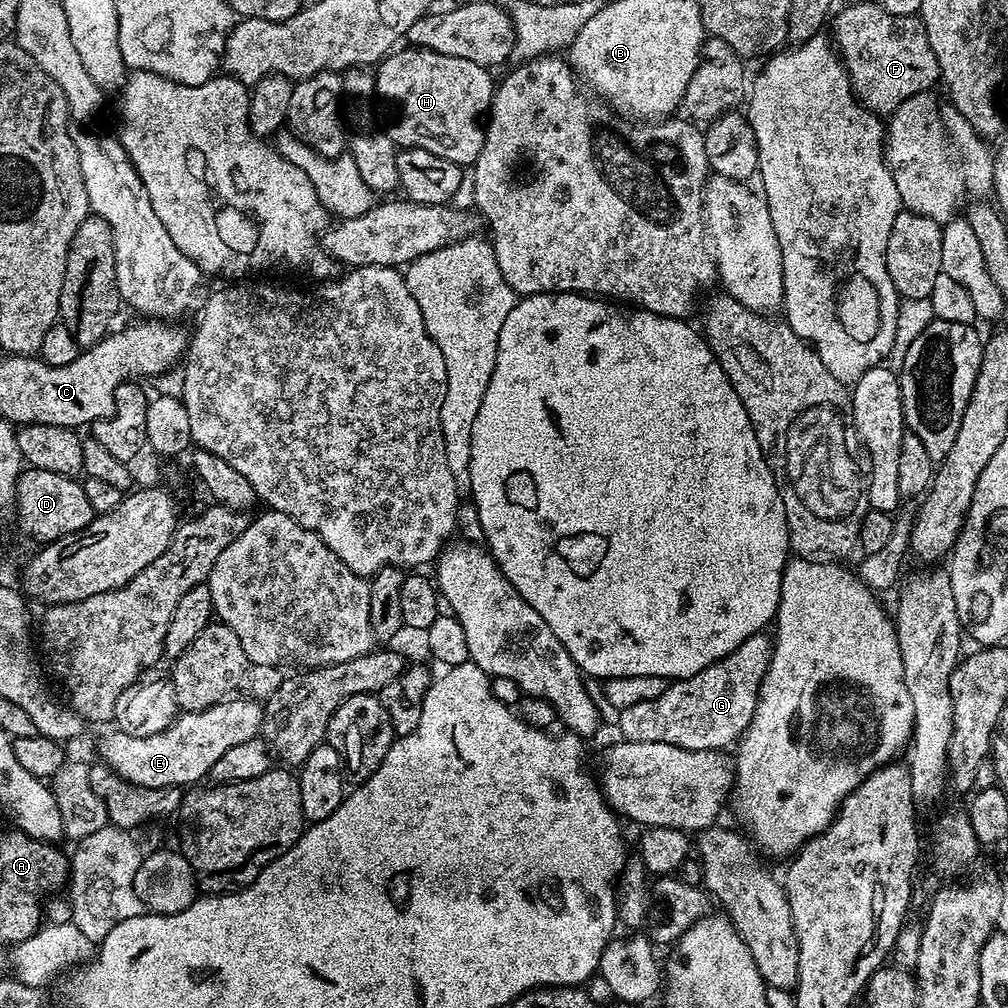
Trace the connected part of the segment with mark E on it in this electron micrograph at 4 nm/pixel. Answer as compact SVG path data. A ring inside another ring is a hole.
M240 699L223 700L197 712L181 711L172 725L158 734L131 737L130 734L112 730L109 736L100 740L99 759L121 780L137 784L139 788L180 790L185 786L199 785L203 781L200 779L211 773L214 762L218 762L226 750L261 735L264 716L261 701Z

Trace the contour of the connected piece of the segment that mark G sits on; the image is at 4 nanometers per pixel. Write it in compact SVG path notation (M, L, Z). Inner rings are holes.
M768 634L751 636L746 638L746 642L742 642L742 646L738 646L733 652L726 654L726 658L706 666L706 670L685 680L671 681L665 691L668 698L664 698L664 714L660 712L660 726L664 724L662 726L664 730L660 730L660 732L628 732L623 739L628 742L669 743L670 746L690 751L731 749L754 718L762 678L766 674L772 658L772 642L773 637ZM702 684L710 684L710 686L702 686ZM694 690L696 690L694 702L688 702L686 692L694 692ZM674 696L680 696L680 728L676 728L678 722L672 722L668 718L668 712L672 712L676 706Z

